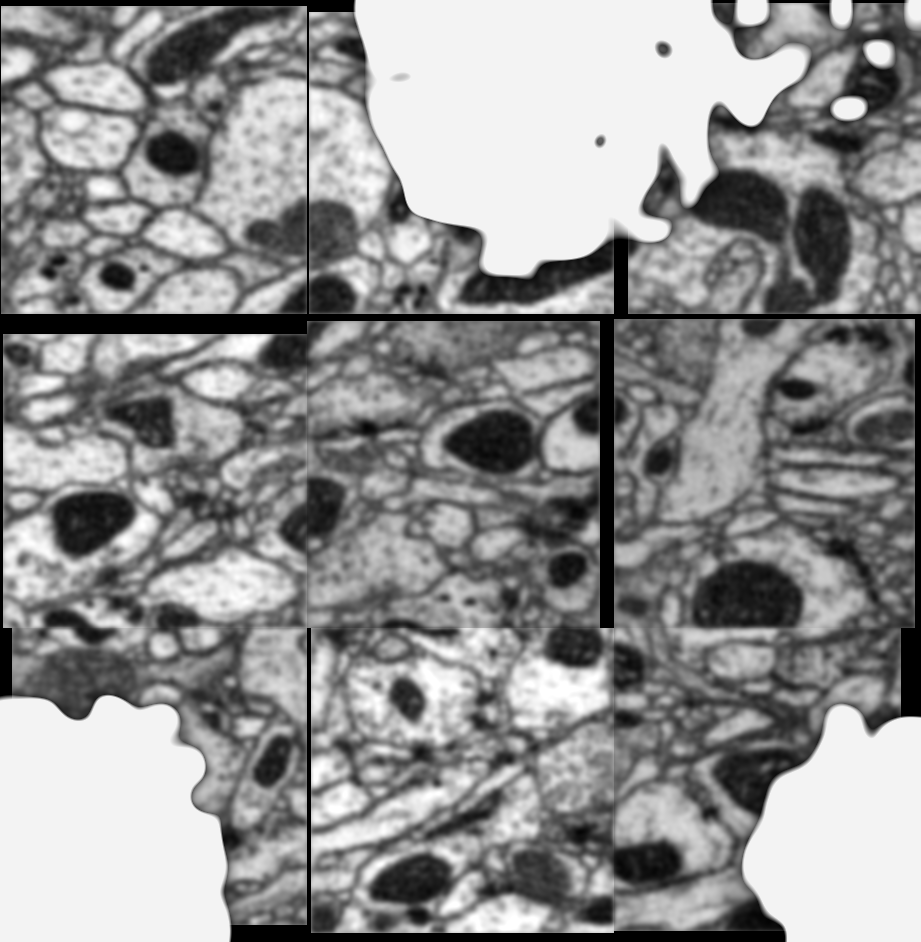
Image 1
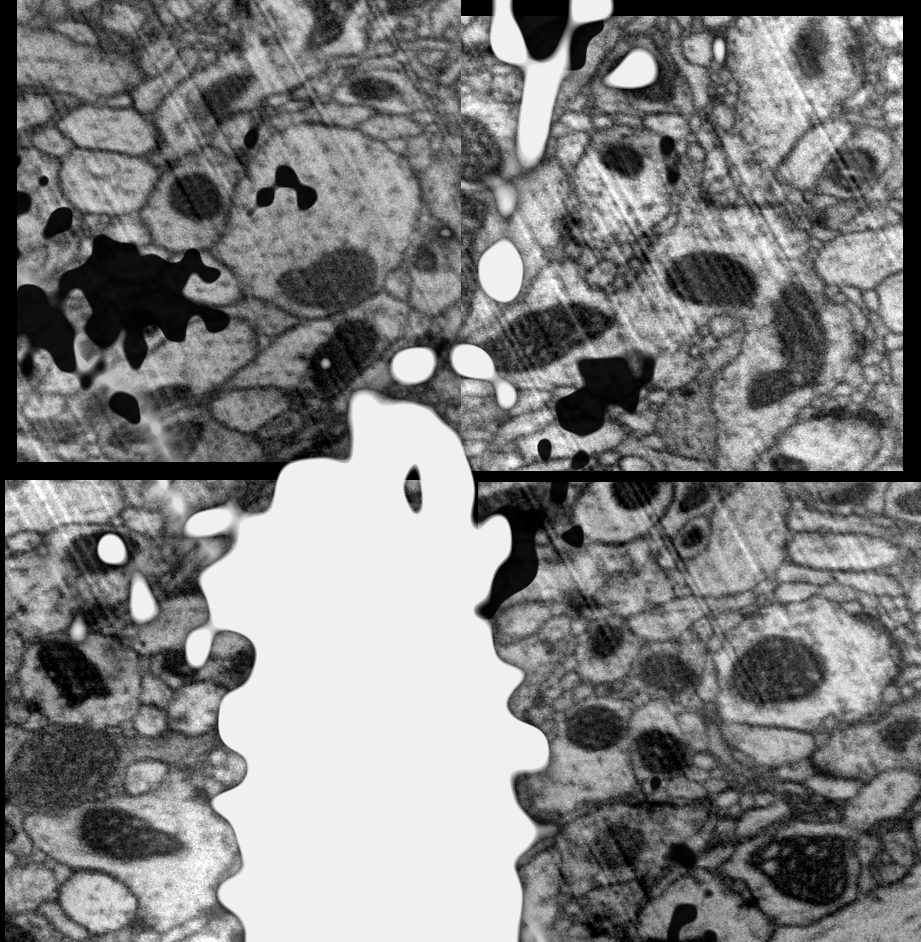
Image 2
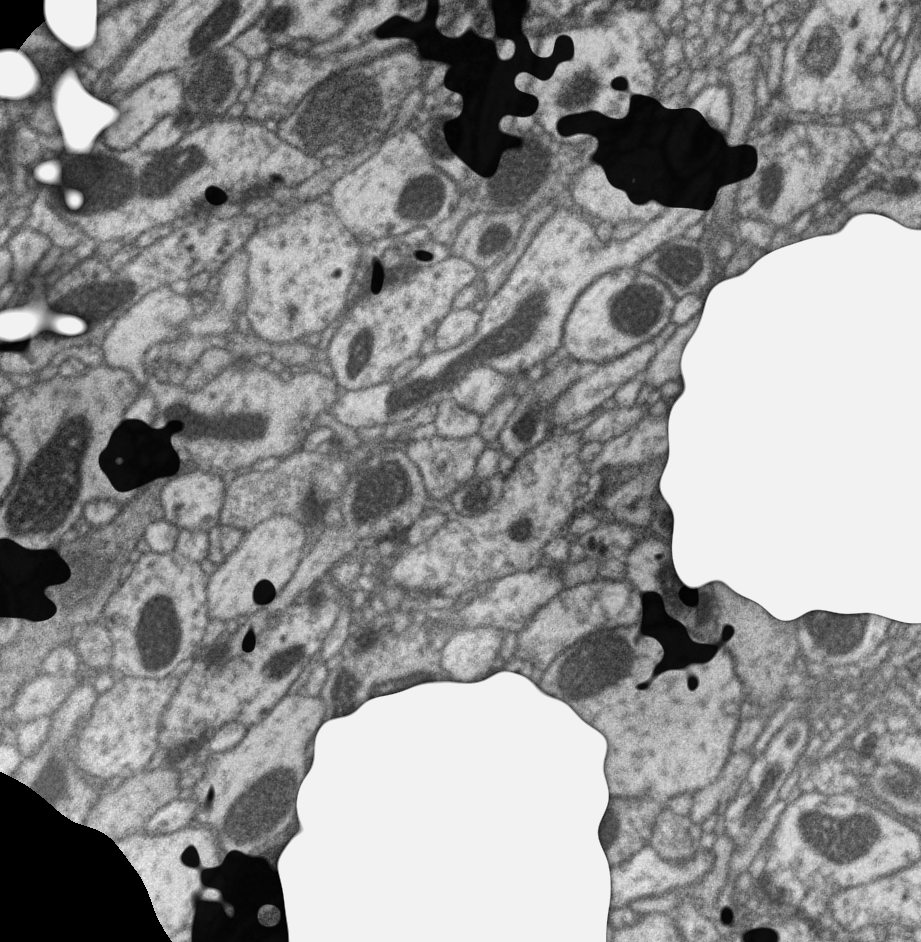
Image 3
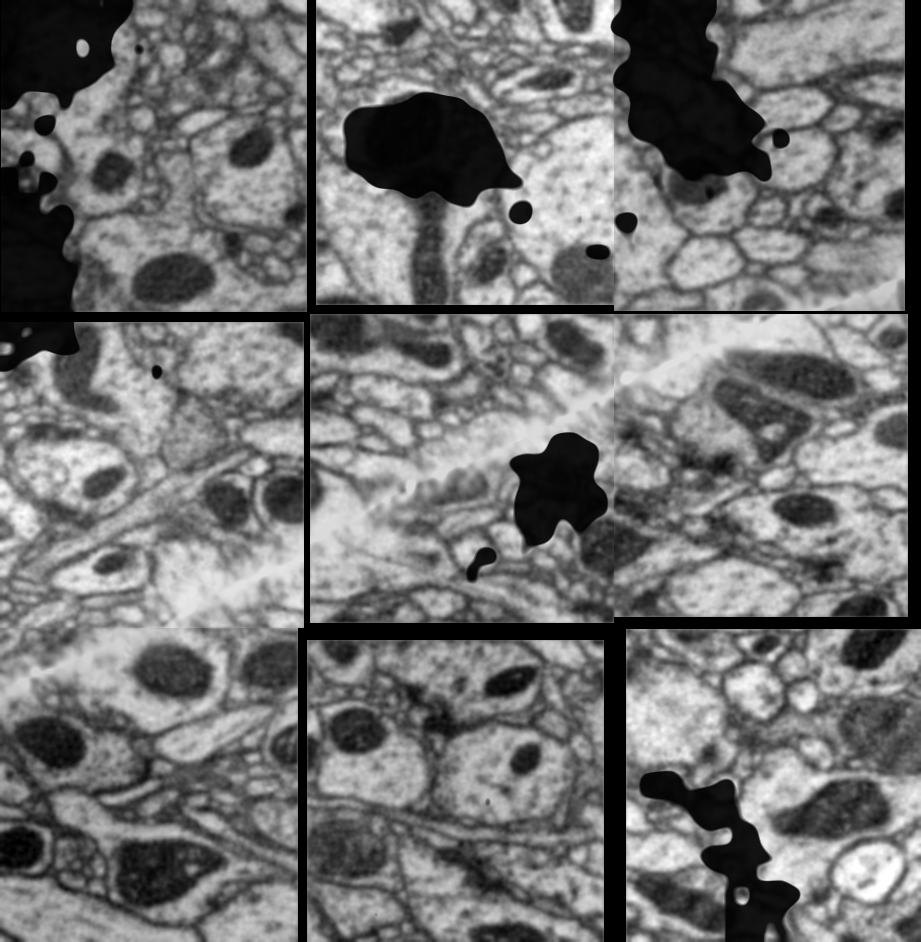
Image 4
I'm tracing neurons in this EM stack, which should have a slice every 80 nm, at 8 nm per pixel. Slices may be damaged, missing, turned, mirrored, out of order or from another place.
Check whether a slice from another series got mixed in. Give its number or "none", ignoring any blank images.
none

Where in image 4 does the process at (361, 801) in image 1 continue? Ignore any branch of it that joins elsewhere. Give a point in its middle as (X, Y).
(664, 852)

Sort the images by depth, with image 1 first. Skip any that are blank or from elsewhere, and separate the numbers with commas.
1, 2, 4, 3

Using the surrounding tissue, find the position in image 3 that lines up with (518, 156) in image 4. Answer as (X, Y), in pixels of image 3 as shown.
(743, 686)

